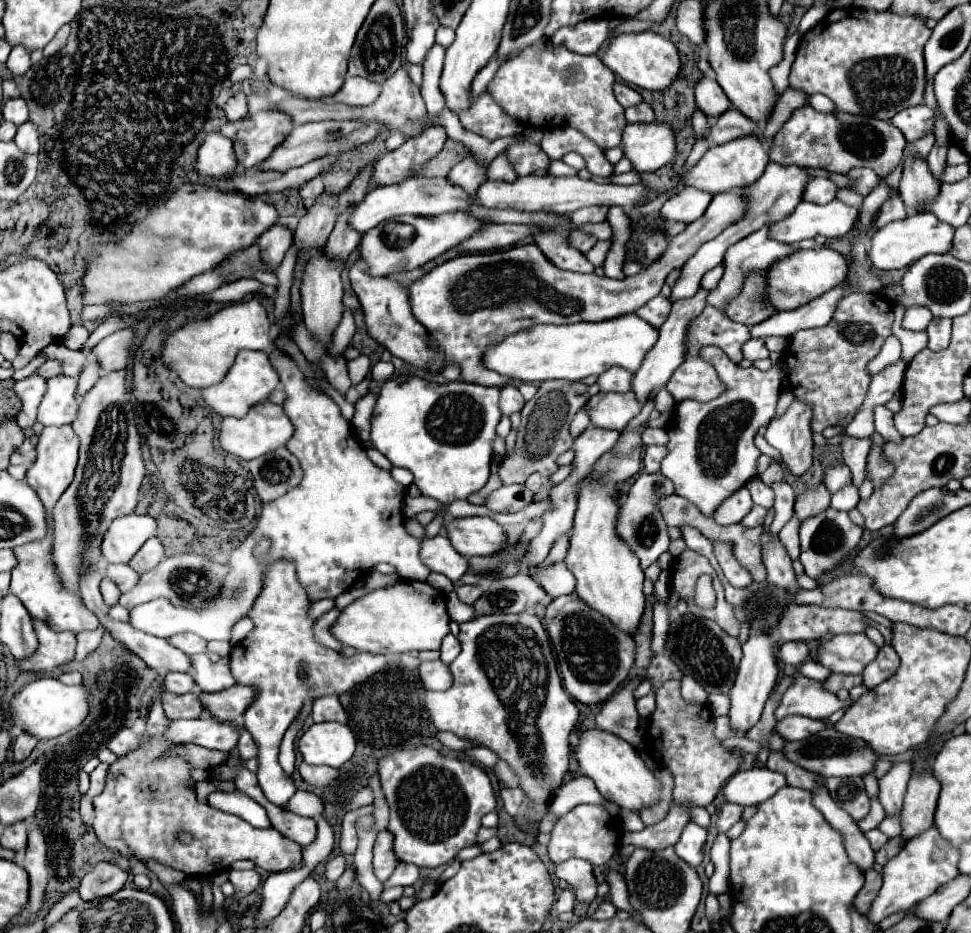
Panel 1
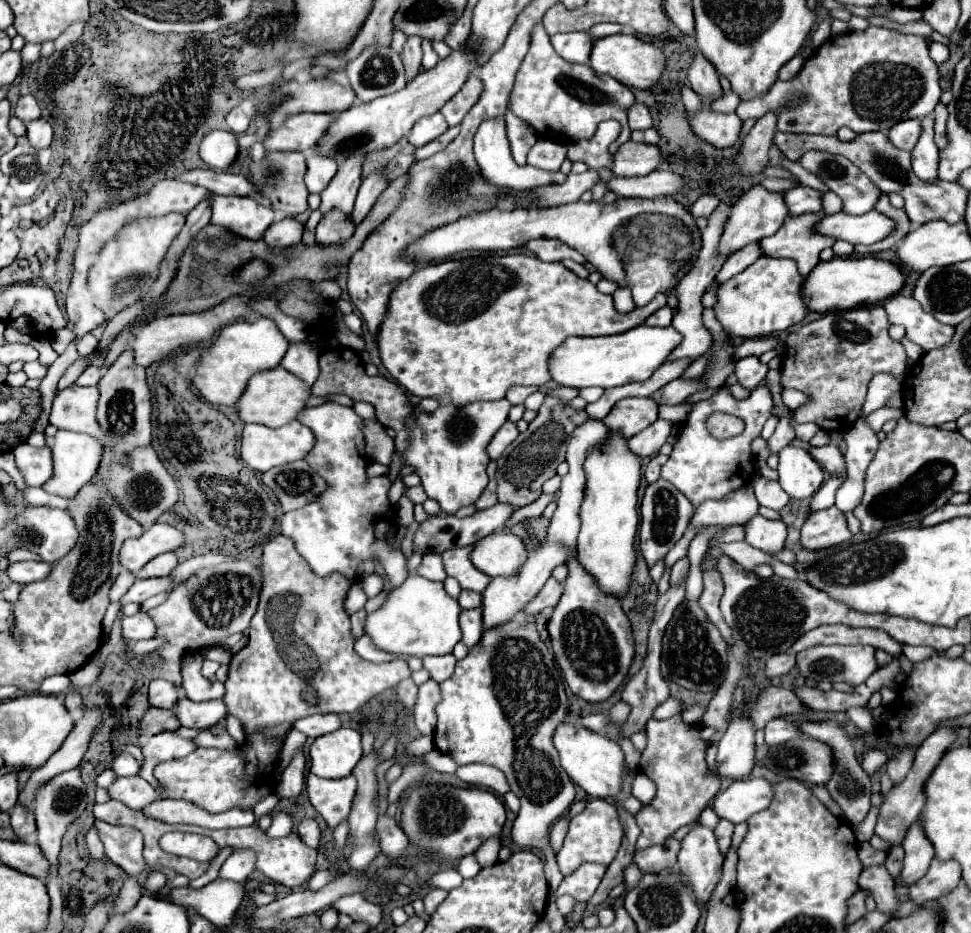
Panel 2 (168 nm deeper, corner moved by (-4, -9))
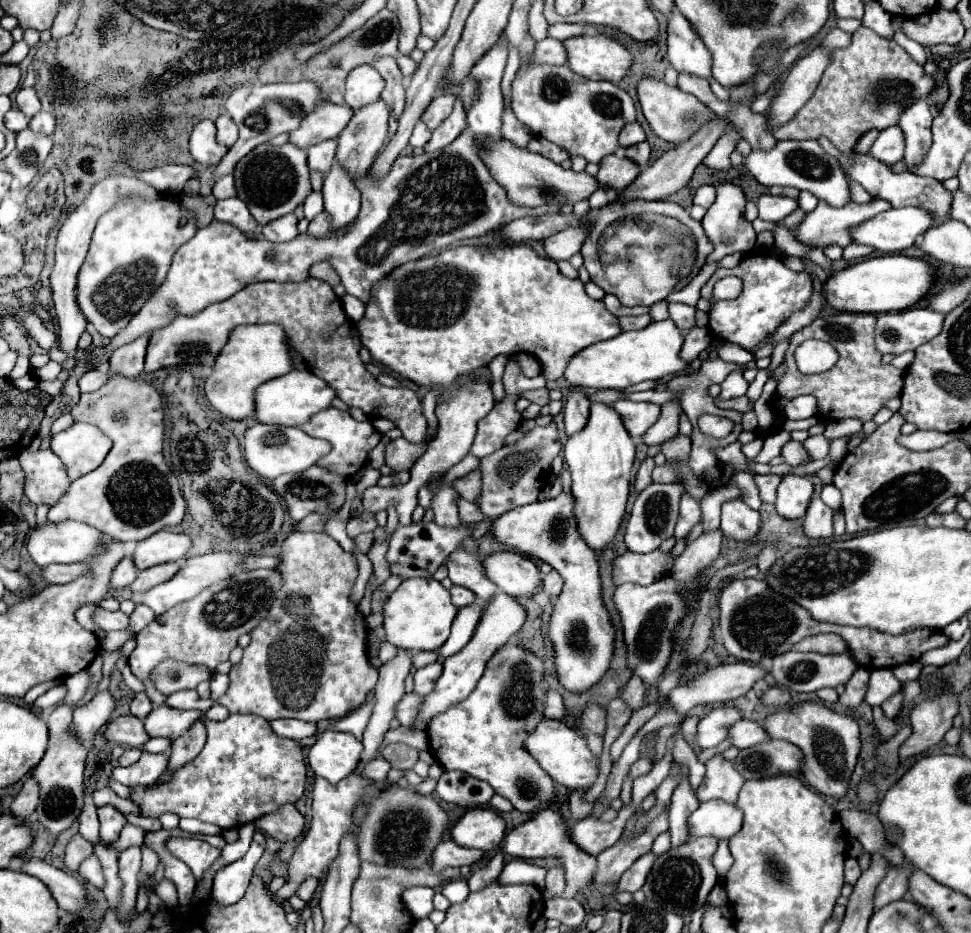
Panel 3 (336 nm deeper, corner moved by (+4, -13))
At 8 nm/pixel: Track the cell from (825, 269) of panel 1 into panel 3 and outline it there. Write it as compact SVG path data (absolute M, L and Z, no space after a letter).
M888 254L882 258L870 258L844 270L836 270L822 284L822 298L826 304L840 312L896 312L914 306L930 290L930 280L934 270L920 258L908 258L900 254Z

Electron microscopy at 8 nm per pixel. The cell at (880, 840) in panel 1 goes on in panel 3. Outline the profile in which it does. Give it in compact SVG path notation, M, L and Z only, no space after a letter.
M846 858L846 882L854 886L856 880L860 878L860 874L862 874L862 870L858 866L858 860L856 858Z

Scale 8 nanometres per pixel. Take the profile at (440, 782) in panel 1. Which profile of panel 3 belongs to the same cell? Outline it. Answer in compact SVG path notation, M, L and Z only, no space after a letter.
M470 808L456 824L450 826L448 836L464 848L494 850L504 840L506 824L500 814L492 808Z

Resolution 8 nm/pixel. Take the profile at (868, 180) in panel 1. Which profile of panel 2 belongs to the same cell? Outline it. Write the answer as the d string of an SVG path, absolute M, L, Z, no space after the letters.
M810 150L806 152L798 164L802 168L806 168L808 172L816 174L826 186L830 192L838 194L840 200L842 200L842 212L846 214L864 214L868 210L874 208L878 196L880 196L880 190L872 184L872 180L868 180L868 176L864 176L864 172L860 172L848 158L844 156L836 156L836 154L830 154L830 152L824 152L824 150Z

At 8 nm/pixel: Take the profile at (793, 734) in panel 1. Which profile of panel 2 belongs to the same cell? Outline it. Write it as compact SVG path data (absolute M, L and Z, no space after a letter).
M784 718L770 720L764 726L764 742L768 746L778 746L778 744L782 744L786 740L792 740L792 738L798 738L798 736L802 736L800 730L792 722L786 722Z

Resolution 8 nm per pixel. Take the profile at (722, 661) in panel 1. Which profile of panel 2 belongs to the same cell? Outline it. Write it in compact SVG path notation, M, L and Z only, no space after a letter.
M684 600L666 626L662 640L662 676L682 688L698 692L716 692L726 674L726 642L720 630L708 620L698 600Z

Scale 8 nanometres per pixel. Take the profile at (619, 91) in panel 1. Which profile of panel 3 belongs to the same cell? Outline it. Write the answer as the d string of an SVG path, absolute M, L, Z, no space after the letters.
M638 122L626 124L626 126L622 128L622 132L620 132L620 138L618 138L618 142L620 142L622 148L632 146L632 144L638 144L638 142L642 142L642 140L646 140L646 136L644 136L644 130L642 130L642 126L640 126Z

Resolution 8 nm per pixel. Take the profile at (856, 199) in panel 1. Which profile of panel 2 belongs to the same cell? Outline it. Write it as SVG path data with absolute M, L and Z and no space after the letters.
M822 192L820 196L822 200L822 208L828 212L828 214L834 214L834 212L840 212L842 210L842 204L840 204L840 198L832 192Z

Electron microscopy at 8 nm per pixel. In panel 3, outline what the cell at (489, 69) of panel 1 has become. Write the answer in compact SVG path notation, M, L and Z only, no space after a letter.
M440 94L440 96L436 96L430 102L430 106L426 108L426 112L422 114L422 120L426 122L426 126L430 130L436 130L450 116L456 98L458 98L456 94Z

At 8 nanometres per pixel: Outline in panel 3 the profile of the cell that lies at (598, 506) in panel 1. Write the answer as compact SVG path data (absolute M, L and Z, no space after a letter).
M600 402L590 406L590 420L586 428L566 442L564 460L572 476L572 512L578 522L580 536L596 554L610 546L624 518L630 492L634 450L636 444L628 436L620 416L616 416L612 406Z

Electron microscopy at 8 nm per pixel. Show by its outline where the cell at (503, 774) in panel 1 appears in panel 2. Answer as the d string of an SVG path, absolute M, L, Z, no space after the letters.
M466 764L466 766L460 766L456 770L456 776L466 782L468 786L476 786L476 788L486 788L486 790L492 790L496 794L506 794L510 788L508 788L508 782L504 780L504 774L488 764Z

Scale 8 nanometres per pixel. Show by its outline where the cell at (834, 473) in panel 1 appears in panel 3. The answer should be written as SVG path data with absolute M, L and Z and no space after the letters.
M790 440L790 442L784 446L782 456L784 456L786 464L790 464L790 466L802 466L802 464L812 462L812 458L810 458L810 454L804 450L804 446L802 446L800 442L794 442L794 440Z

